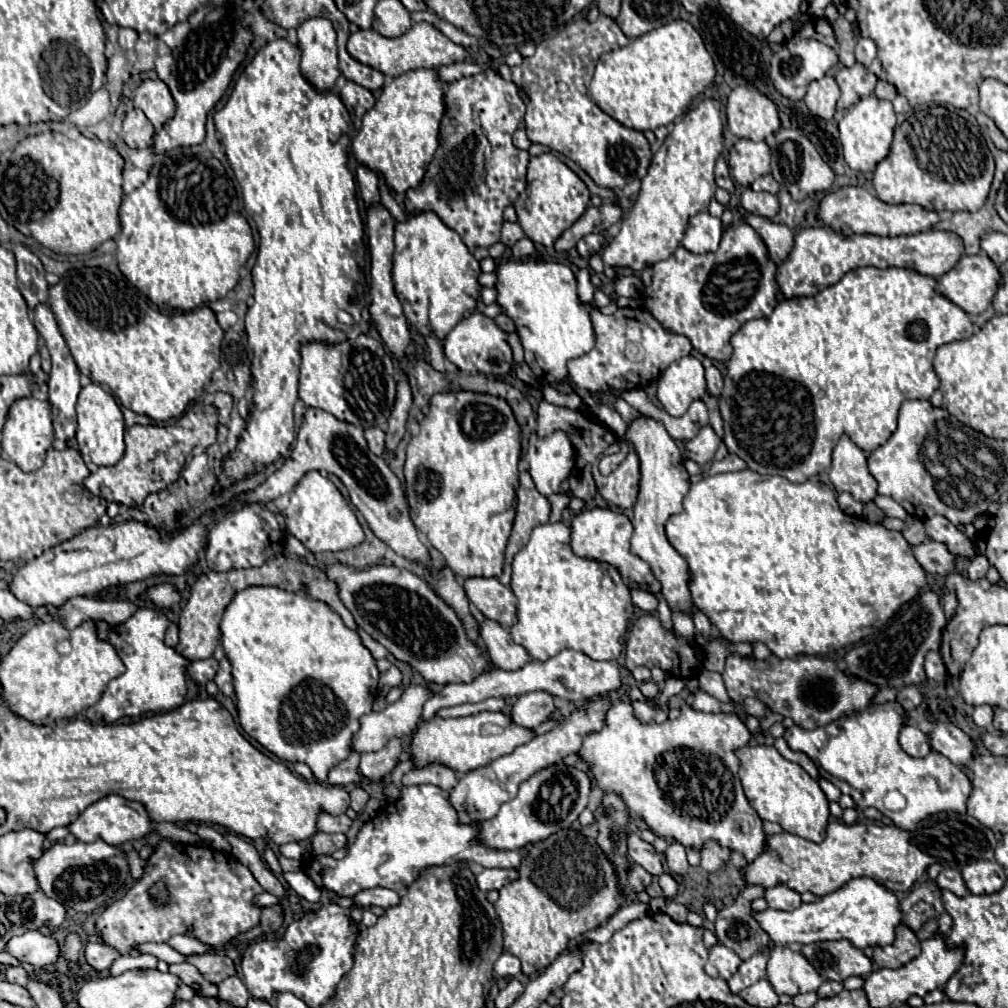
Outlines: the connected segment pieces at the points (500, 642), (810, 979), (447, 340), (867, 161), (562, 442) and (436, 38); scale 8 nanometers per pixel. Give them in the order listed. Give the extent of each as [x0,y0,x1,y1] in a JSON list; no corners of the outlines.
[[480,619,530,671],[766,947,822,995],[442,312,512,375],[838,95,896,173],[526,431,574,497],[348,23,466,77]]

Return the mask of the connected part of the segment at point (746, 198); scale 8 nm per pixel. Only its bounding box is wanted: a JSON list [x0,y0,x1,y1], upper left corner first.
[740,187,778,219]

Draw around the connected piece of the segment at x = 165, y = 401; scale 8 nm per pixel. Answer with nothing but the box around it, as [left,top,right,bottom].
[48,267,224,421]

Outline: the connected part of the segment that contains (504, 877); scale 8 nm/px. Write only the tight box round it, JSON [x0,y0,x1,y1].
[476,869,518,893]

